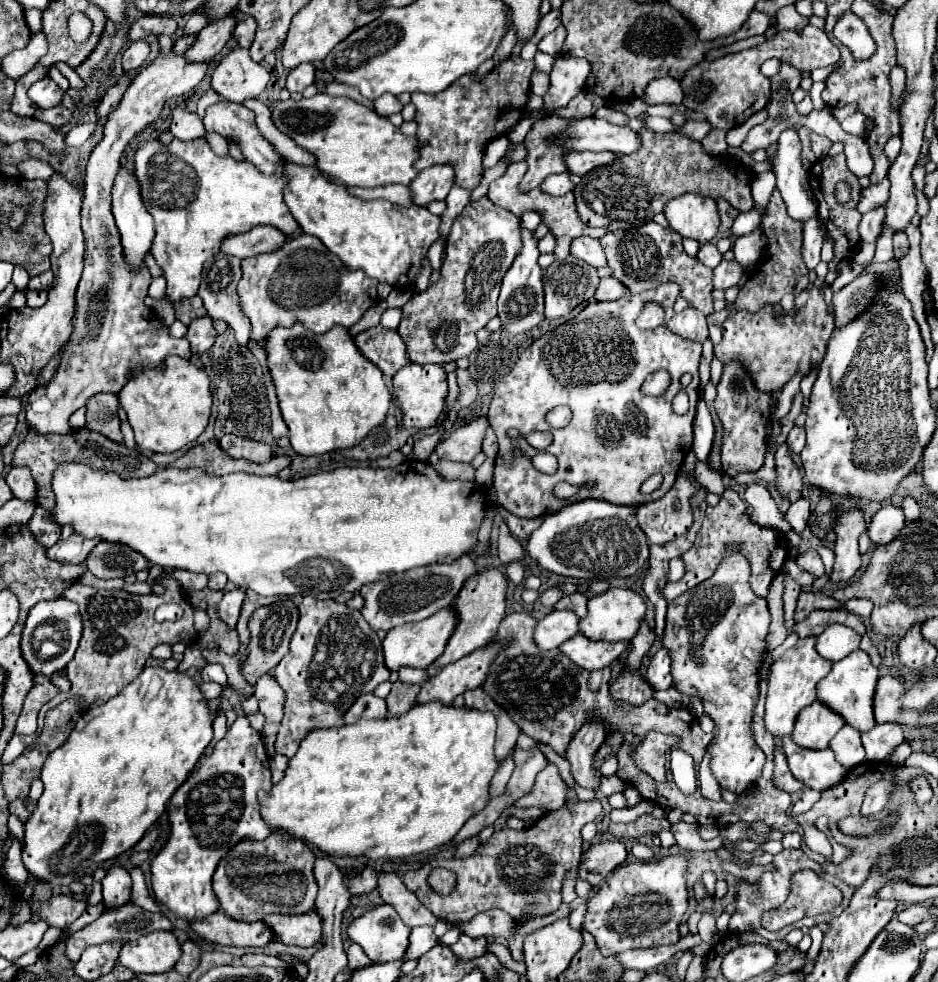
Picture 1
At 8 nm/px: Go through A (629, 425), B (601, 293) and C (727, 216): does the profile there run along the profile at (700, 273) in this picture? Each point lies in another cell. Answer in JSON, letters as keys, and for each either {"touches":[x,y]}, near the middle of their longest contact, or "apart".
{"A":{"touches":[659,286]},"B":{"touches":[620,283]},"C":"apart"}

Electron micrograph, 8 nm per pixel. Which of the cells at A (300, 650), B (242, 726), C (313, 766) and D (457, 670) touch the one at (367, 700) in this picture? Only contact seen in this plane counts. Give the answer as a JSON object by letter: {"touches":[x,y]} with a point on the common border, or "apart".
{"A":{"touches":[354,702]},"B":"apart","C":{"touches":[364,718]},"D":"apart"}

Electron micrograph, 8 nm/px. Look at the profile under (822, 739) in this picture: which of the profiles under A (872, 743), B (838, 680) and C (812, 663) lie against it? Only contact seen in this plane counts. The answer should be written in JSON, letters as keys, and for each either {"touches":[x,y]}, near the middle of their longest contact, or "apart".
{"A":"apart","B":{"touches":[832,710]},"C":{"touches":[798,714]}}

